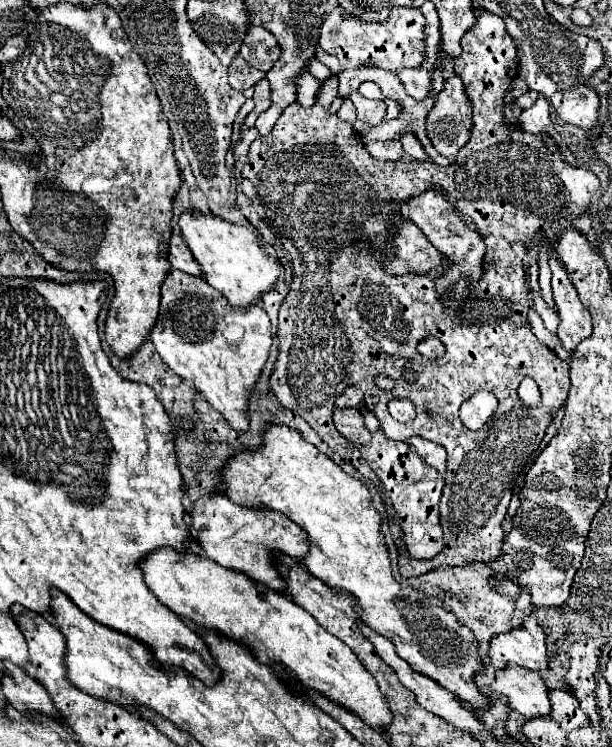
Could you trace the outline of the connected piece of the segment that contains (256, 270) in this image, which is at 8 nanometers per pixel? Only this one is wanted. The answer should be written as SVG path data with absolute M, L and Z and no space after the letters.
M184 213L180 217L180 229L194 259L204 271L206 283L212 285L216 291L220 291L228 299L228 305L232 307L256 305L264 293L274 289L280 277L280 269L266 255L264 247L260 247L258 237L252 229L228 223L216 215L204 217L196 213Z

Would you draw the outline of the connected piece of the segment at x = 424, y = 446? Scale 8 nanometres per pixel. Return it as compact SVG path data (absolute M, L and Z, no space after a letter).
M410 437L408 443L416 449L416 453L418 453L430 467L434 467L436 471L440 471L440 473L444 475L444 449L442 449L440 445L432 443L432 441L426 441L426 439L422 439L422 437Z

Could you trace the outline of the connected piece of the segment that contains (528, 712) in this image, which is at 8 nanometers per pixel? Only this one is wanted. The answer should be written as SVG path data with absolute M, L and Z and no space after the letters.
M510 665L504 671L496 671L492 691L506 695L510 707L522 713L526 719L550 715L546 683L536 671L528 671L516 665Z

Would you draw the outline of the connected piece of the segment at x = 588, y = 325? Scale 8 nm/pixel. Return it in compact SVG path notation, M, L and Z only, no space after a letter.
M554 255L550 257L550 269L554 271L554 303L560 317L560 337L564 347L574 351L582 339L592 335L592 319L580 303L562 263Z

